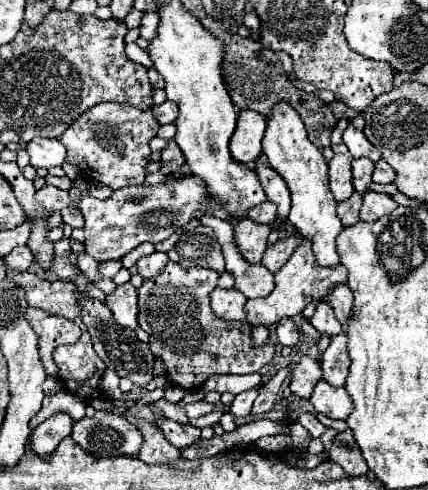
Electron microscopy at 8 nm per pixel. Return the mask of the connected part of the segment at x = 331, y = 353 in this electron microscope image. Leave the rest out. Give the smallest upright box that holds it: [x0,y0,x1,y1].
[322,333,350,387]

